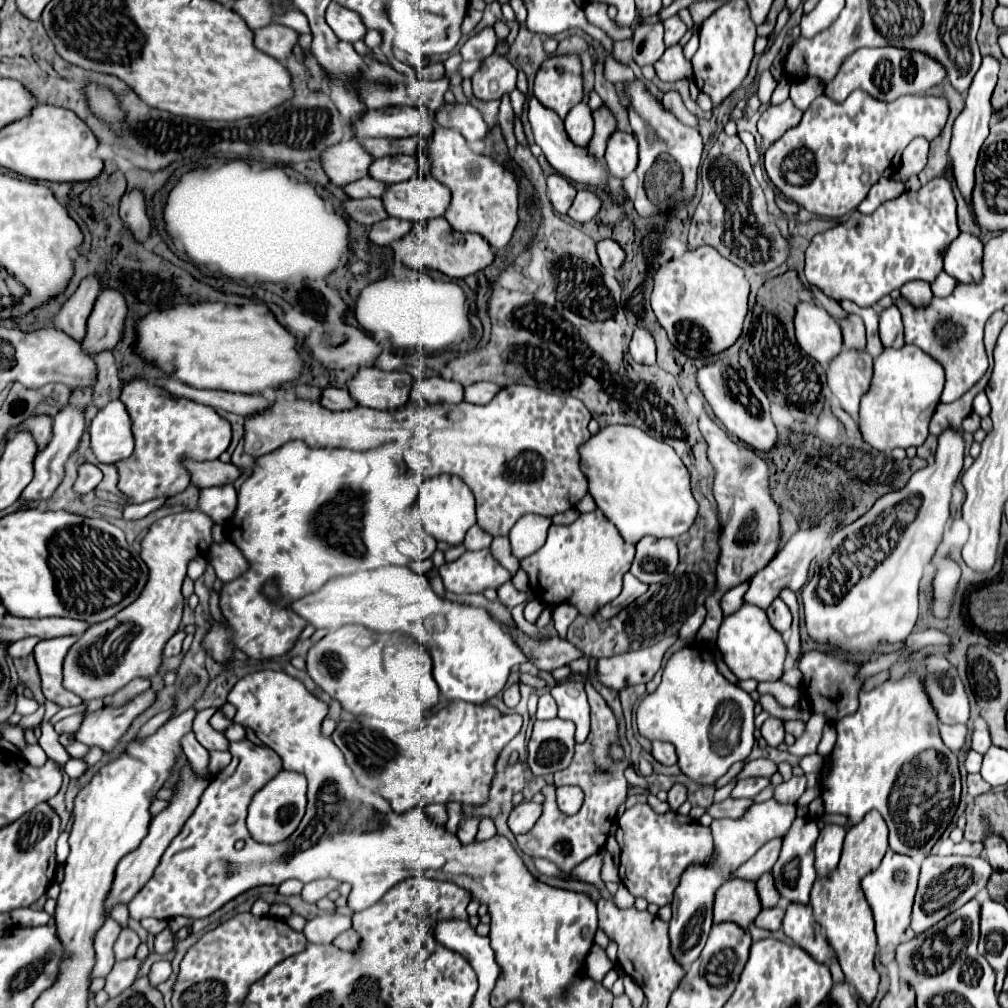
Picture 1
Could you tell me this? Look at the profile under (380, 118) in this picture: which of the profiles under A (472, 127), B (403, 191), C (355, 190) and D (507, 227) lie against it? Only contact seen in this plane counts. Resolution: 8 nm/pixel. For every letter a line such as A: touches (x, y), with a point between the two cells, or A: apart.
A: touches (434, 117)
B: apart
C: apart
D: touches (430, 135)

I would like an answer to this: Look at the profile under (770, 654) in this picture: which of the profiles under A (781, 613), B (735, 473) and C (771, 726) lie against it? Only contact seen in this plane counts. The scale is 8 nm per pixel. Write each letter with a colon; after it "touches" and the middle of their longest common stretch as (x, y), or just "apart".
A: touches (771, 623)
B: touches (719, 630)
C: apart

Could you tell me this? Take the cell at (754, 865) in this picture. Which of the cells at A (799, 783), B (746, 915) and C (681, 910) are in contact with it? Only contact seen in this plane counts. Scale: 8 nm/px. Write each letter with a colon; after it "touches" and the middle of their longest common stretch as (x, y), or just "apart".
A: apart
B: touches (744, 878)
C: touches (755, 853)

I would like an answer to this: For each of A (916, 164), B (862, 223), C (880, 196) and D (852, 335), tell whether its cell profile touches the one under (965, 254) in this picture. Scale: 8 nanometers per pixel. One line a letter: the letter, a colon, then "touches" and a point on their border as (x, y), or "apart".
A: apart
B: touches (946, 249)
C: apart
D: apart

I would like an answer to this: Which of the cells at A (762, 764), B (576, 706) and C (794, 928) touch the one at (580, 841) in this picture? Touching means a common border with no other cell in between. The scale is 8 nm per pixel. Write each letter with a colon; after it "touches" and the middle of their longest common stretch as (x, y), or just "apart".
A: apart
B: touches (590, 713)
C: apart

